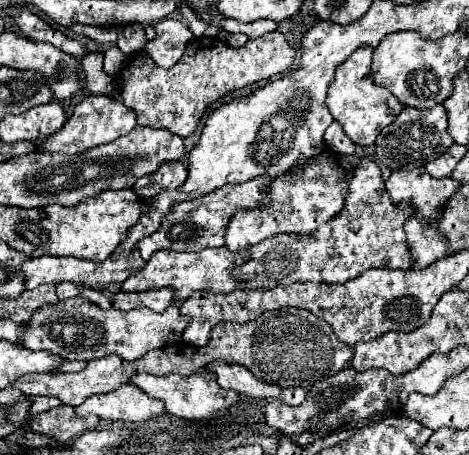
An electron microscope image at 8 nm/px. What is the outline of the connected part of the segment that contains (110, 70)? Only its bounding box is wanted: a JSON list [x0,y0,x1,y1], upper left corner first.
[103,46,125,76]

